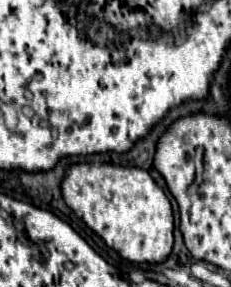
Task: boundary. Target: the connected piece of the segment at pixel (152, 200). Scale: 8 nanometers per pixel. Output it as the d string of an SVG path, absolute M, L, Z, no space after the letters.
M73 165L61 185L65 203L113 251L131 263L163 263L173 249L173 209L165 191L139 167Z

